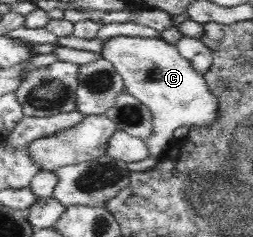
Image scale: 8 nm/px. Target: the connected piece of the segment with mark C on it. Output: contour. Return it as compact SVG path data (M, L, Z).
M117 36L109 39L102 52L123 77L127 92L137 97L153 114L154 133L144 140L150 155L141 162L127 164L131 173L157 166L175 141L178 128L208 127L219 120L218 98L209 90L205 75L179 53L176 45L163 38Z

